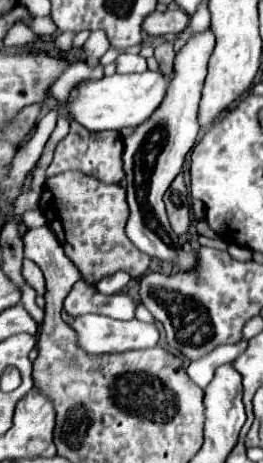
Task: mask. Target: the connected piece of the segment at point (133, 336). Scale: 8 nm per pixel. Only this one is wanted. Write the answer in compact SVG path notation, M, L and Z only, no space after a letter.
M82 315L70 325L78 333L80 347L90 355L150 349L160 339L156 325L138 319L116 321L102 315Z

